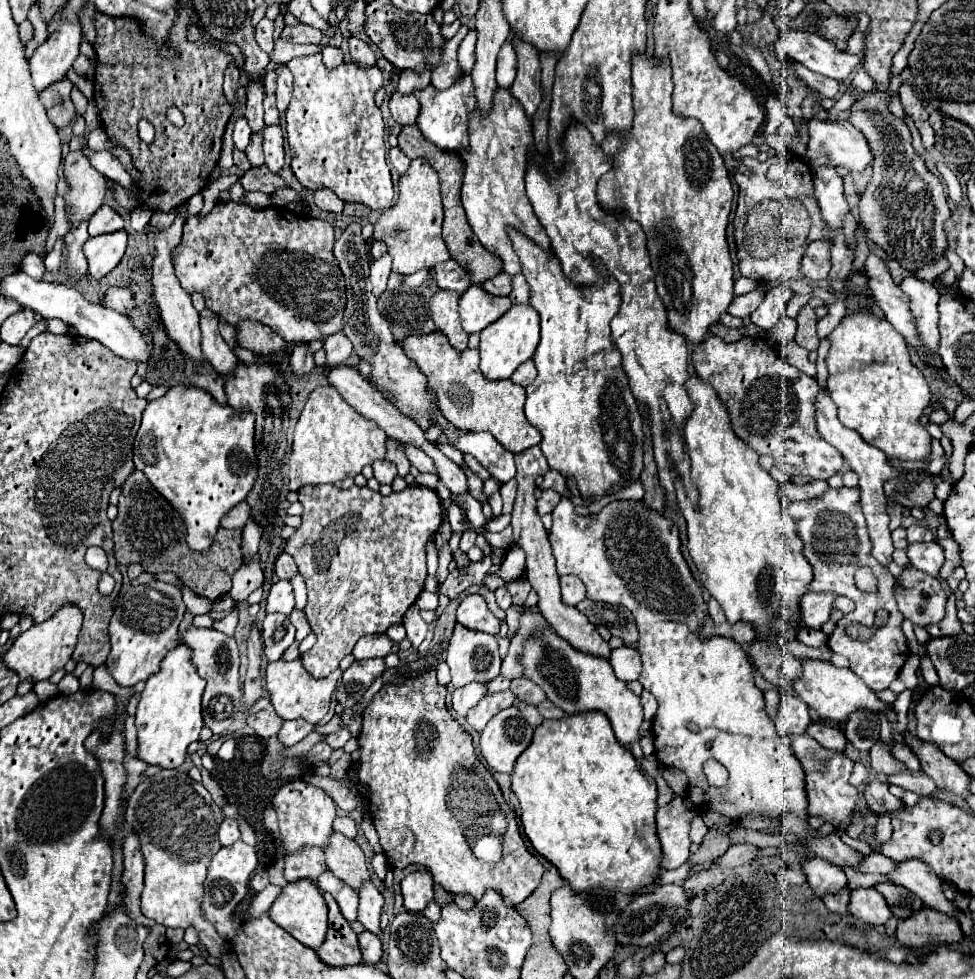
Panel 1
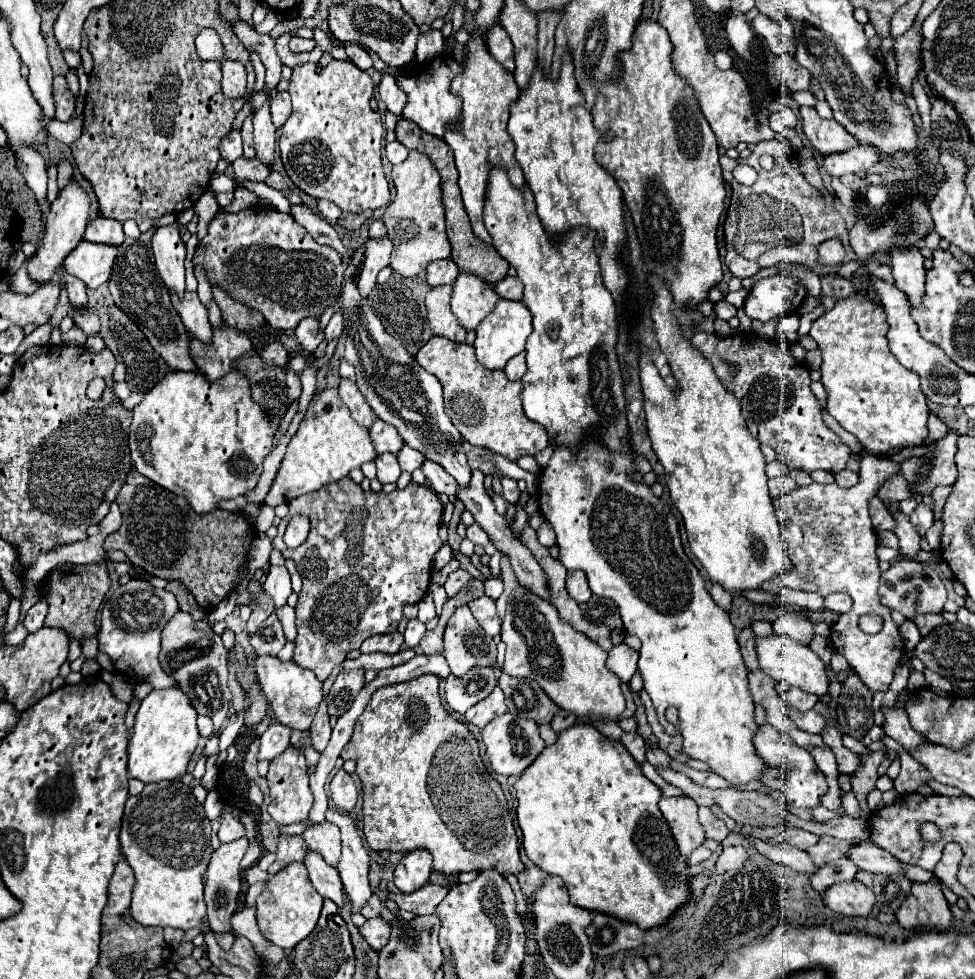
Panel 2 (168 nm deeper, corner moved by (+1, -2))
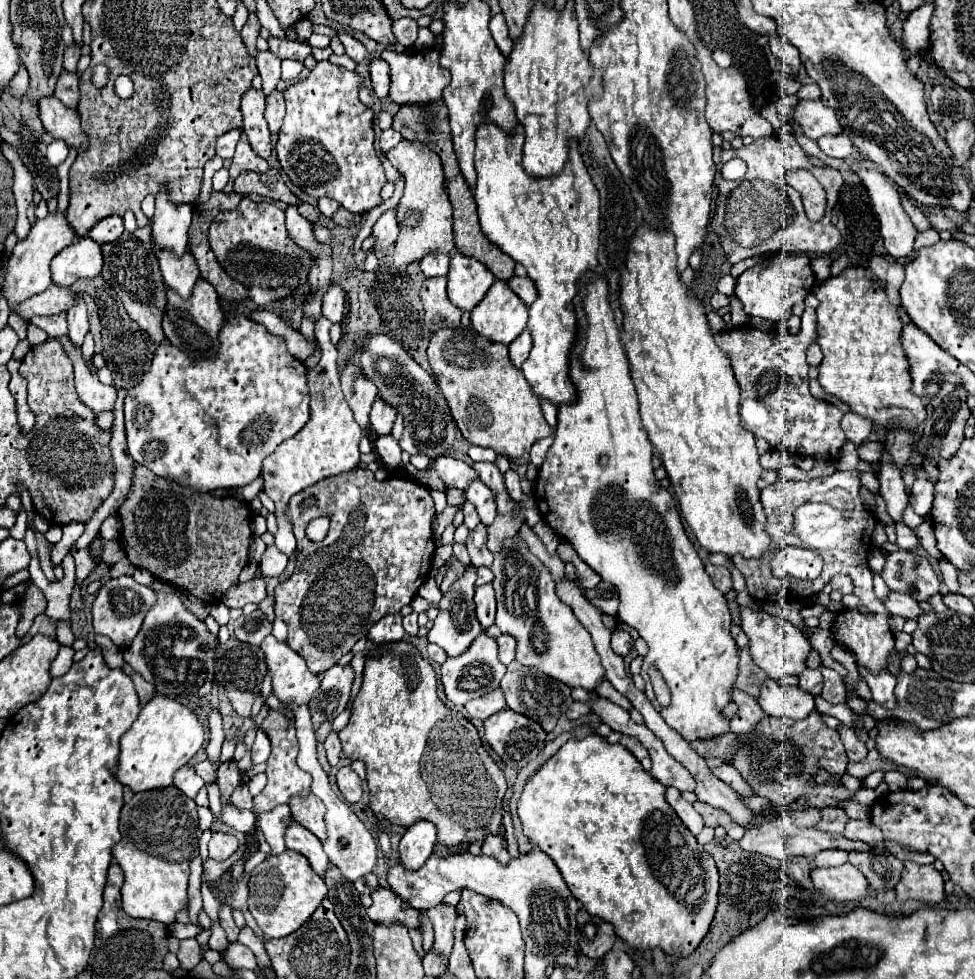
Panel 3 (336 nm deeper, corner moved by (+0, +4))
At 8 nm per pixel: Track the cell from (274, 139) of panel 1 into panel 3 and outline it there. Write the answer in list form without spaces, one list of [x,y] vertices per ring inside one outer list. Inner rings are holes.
[[[250,88],[244,98],[240,100],[240,112],[242,112],[242,132],[248,136],[248,142],[252,150],[260,158],[268,158],[272,152],[270,144],[270,130],[264,118],[264,106],[266,96],[260,90]]]

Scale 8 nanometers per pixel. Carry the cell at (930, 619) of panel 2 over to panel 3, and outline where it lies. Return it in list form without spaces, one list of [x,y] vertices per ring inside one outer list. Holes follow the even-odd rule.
[[[896,592],[888,594],[888,598],[884,600],[884,606],[886,606],[886,610],[890,614],[898,614],[898,616],[902,616],[906,620],[908,618],[916,618],[922,612],[920,606],[918,606],[918,602],[912,596],[908,596],[908,594],[896,594]]]

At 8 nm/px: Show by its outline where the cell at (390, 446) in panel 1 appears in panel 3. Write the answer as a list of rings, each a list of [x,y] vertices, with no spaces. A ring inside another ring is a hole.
[[[376,396],[370,410],[370,426],[374,428],[374,432],[378,436],[390,434],[394,418],[396,418],[396,410],[392,410],[392,406],[388,406],[380,396]]]

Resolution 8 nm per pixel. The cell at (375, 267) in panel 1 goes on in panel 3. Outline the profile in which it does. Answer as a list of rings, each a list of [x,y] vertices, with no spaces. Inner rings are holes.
[[[396,208],[384,212],[378,222],[374,224],[374,230],[372,234],[376,236],[376,246],[374,250],[384,250],[388,246],[392,246],[396,242],[396,236],[398,236],[398,220],[396,220]]]

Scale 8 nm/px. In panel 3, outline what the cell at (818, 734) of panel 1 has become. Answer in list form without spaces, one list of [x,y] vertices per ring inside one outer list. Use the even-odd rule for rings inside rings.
[[[768,678],[762,686],[756,702],[766,716],[790,716],[794,720],[806,718],[814,710],[814,698],[798,686],[780,686],[776,680]]]

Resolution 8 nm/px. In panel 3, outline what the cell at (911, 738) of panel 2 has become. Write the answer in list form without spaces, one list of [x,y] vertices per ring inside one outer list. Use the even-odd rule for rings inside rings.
[[[860,670],[860,676],[868,682],[872,700],[876,700],[880,706],[890,710],[896,706],[896,696],[894,696],[896,678],[888,670],[882,670],[880,674],[872,674],[870,670]]]

